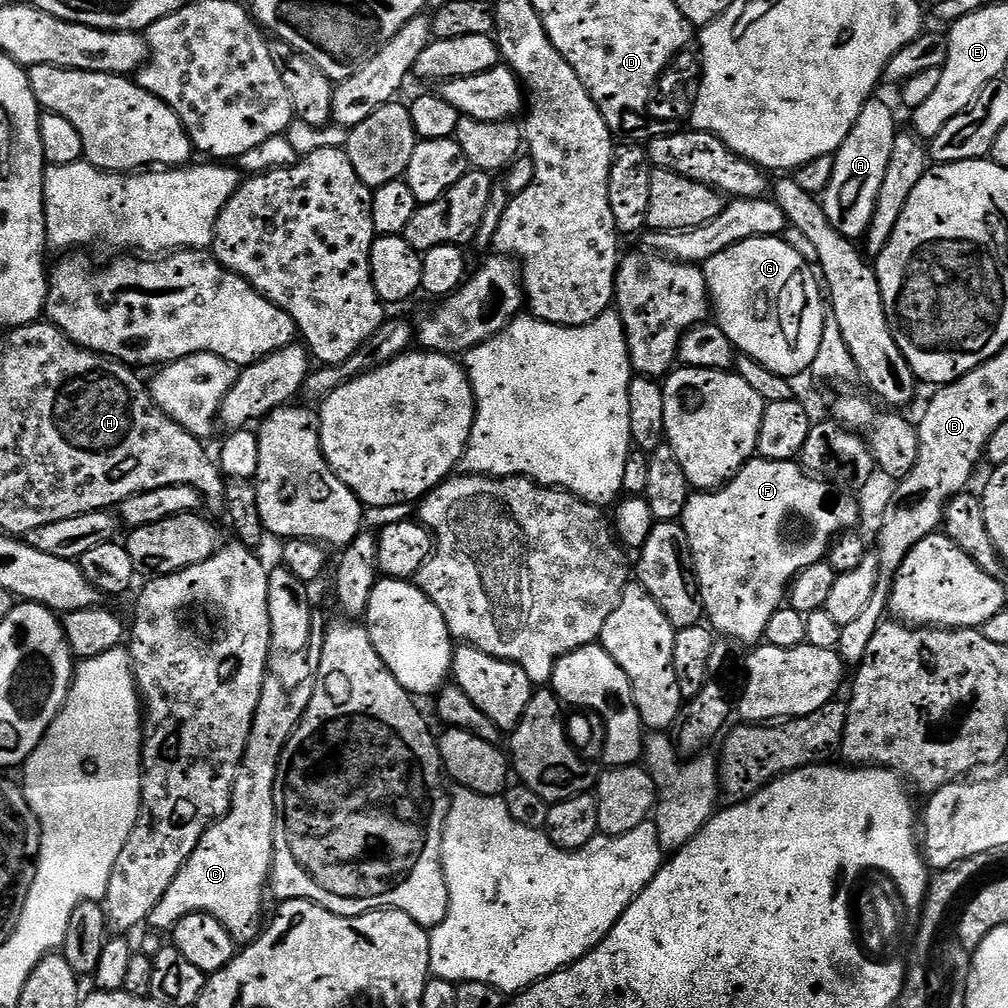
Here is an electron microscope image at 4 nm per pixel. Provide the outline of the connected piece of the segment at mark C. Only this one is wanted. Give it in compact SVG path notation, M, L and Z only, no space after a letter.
M275 674L264 677L250 738L232 787L232 805L221 820L208 827L194 854L190 854L174 882L170 882L170 890L162 894L162 902L150 910L146 921L149 929L168 934L186 914L205 912L226 926L237 945L247 946L260 935L260 915L264 912L264 892L266 896L276 841L274 782L286 742L300 725L311 697L311 683L287 688Z

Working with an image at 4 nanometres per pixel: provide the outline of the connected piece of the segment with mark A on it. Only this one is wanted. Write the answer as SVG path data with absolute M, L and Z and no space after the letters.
M879 98L870 99L862 106L846 142L842 142L834 154L834 178L830 178L822 203L830 225L848 240L856 242L867 237L868 227L874 218L878 190L882 190L882 178L886 178L886 166L890 166L897 131L896 116L891 106Z

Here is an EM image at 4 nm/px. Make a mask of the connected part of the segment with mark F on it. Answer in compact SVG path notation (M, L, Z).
M753 458L742 466L742 470L733 480L729 480L723 488L717 488L710 492L697 491L689 495L686 502L686 510L682 517L682 523L686 530L686 538L690 542L690 550L694 558L696 567L696 577L700 587L700 597L704 603L704 615L710 621L711 627L715 629L721 637L729 641L741 640L747 646L756 646L764 640L766 626L770 626L770 618L774 618L776 611L785 607L788 593L800 571L806 566L814 566L819 560L825 559L829 555L834 541L840 533L857 527L860 520L860 504L852 496L843 496L843 491L837 490L829 481L819 479L809 474L796 460L765 460L763 458Z

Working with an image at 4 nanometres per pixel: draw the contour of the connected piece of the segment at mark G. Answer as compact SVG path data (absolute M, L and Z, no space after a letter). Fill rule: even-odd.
M767 236L738 242L722 250L722 254L714 254L714 258L704 263L702 271L708 283L715 323L720 325L732 345L743 355L756 360L766 370L778 376L795 378L799 372L807 373L811 369L818 354L826 319L826 296L814 268L812 273L812 268L804 261L803 254L786 241L787 239L779 236Z

